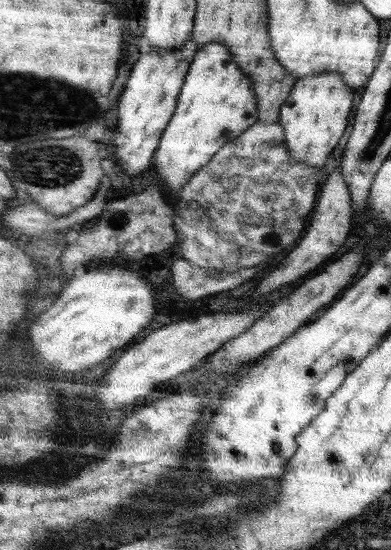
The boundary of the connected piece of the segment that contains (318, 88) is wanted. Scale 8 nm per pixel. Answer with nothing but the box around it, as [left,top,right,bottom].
[278,72,353,170]

